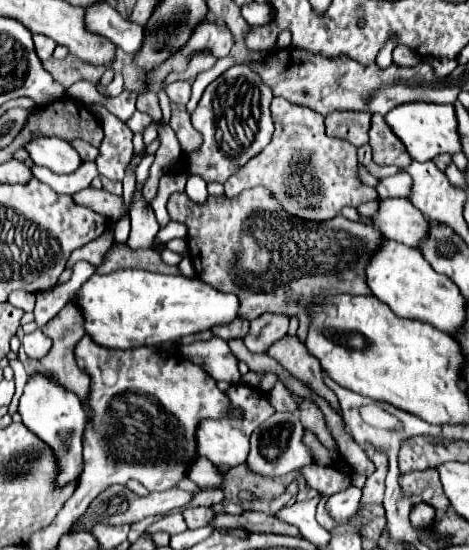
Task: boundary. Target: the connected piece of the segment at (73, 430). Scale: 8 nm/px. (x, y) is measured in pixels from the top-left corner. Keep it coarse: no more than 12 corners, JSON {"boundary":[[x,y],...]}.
{"boundary":[[29,378],[21,420],[53,450],[55,486],[83,472],[87,414],[47,378]]}

